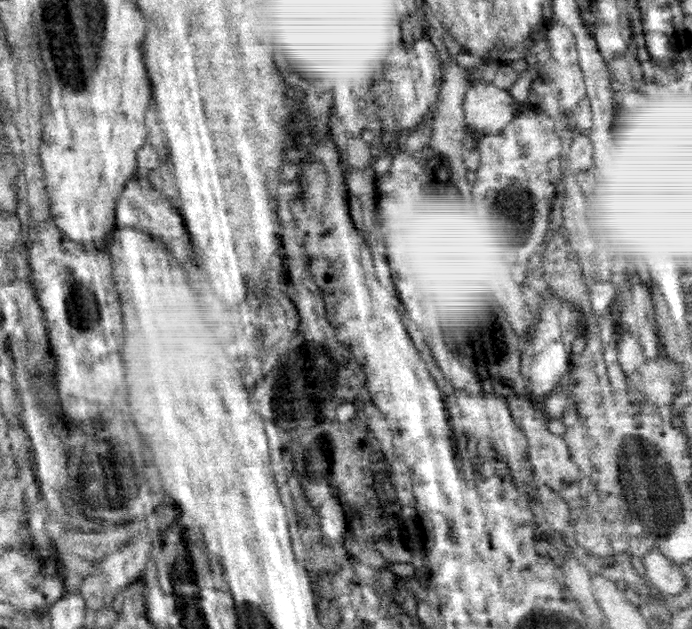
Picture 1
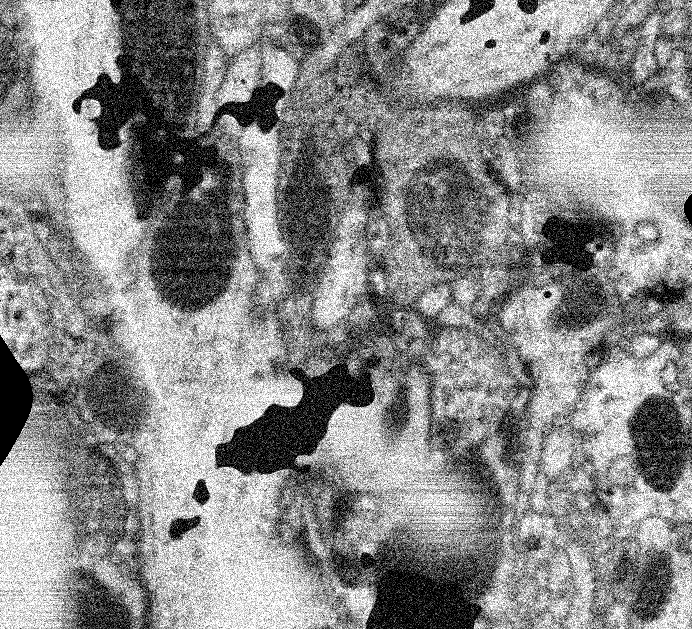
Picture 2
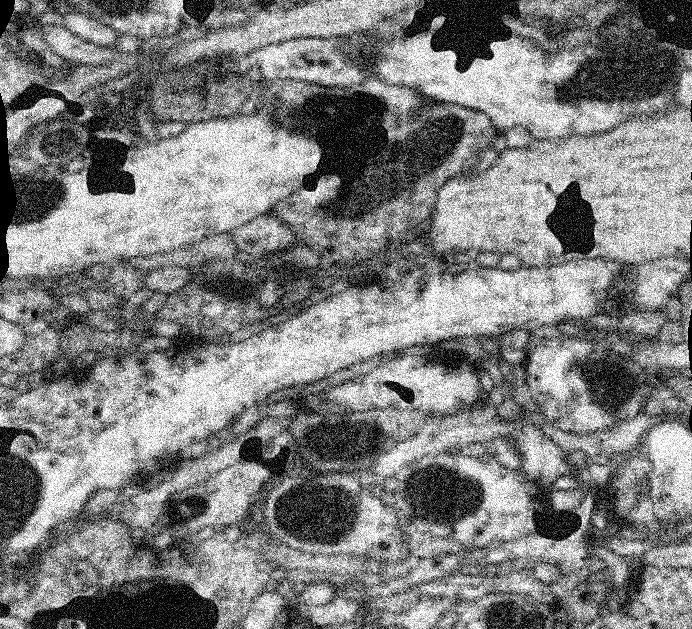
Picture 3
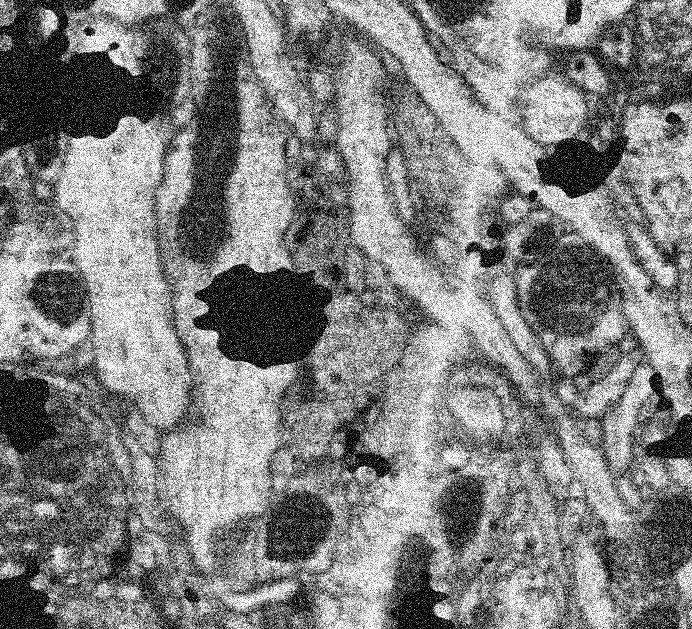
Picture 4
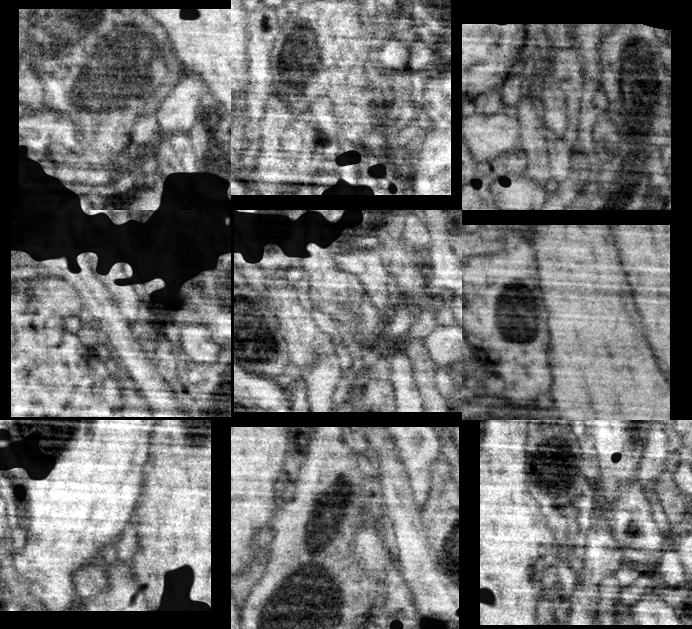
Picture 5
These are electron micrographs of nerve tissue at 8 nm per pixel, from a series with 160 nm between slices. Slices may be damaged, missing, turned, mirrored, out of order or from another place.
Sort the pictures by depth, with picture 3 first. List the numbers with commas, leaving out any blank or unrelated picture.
3, 1, 5, 4, 2

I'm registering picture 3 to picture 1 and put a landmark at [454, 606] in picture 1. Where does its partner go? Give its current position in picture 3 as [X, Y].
[46, 396]

